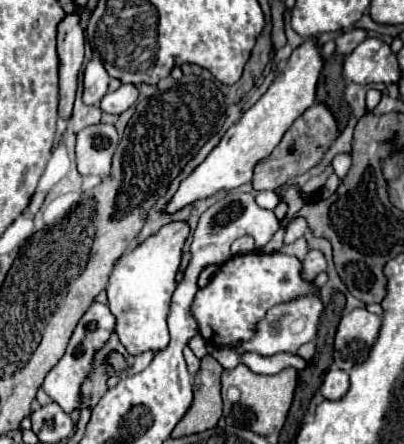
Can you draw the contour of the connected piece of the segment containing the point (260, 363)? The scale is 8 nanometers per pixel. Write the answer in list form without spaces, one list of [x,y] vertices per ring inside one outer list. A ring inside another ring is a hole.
[[[240,352],[240,362],[246,364],[256,374],[276,374],[284,368],[294,368],[294,370],[306,368],[306,362],[300,356],[288,356],[288,354],[262,356],[256,352]]]

